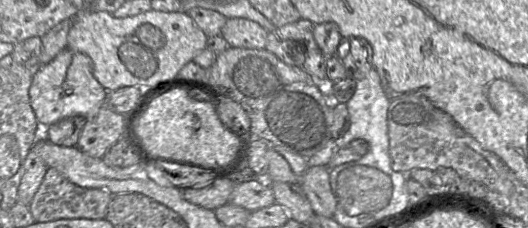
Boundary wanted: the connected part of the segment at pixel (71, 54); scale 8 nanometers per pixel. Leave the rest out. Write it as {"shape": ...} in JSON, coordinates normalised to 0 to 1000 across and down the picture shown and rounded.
{"shape":[[[129,211],[119,215],[95,272],[78,281],[66,311],[55,390],[61,478],[78,561],[87,561],[102,539],[138,509],[161,509],[174,482],[186,482],[203,430],[205,399],[182,351],[176,329],[176,272],[172,254],[153,228]]]}

